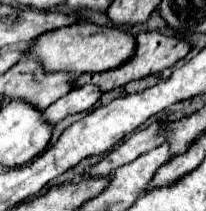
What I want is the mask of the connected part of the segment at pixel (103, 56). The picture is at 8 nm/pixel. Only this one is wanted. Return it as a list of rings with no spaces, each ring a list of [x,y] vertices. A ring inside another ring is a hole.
[[[74,24],[60,30],[52,30],[36,38],[36,42],[30,46],[28,56],[36,56],[42,60],[46,72],[74,72],[74,74],[86,74],[86,72],[108,72],[116,66],[122,66],[132,58],[136,52],[136,36],[122,32],[114,26],[96,26],[96,24]]]

